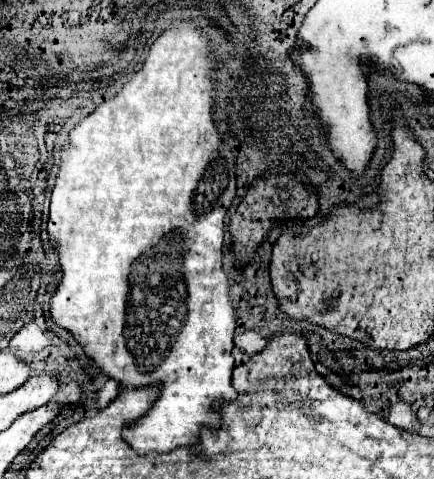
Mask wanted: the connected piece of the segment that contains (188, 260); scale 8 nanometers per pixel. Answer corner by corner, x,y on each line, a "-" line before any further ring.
186,21
186,23
174,23
172,25
172,29
168,29
166,33
162,33
158,39
156,39
156,43
152,45
152,49
150,49
150,55
148,55
148,59
146,59
146,63
144,63
144,67
142,67
142,71
138,71
124,87
122,87
122,91
114,97
114,99
110,99
110,101
106,101
106,103
102,103
92,115
88,115
86,119
82,119
72,131
70,131
70,145
62,151
62,165
60,165
60,173
58,173
58,179
56,179
56,187
54,187
54,191
52,191
52,203
50,203
50,221
48,221
48,235
50,235
50,245
56,249
56,253
58,253
58,263
60,263
60,271
62,271
62,279
60,279
60,285
56,287
56,293
50,297
50,315
52,315
52,321
58,325
58,327
62,327
62,329
66,329
66,331
70,331
72,335
74,335
74,339
82,345
82,349
84,349
84,353
86,353
86,357
88,359
92,359
94,361
94,365
106,375
106,377
110,377
110,379
114,379
114,381
118,381
120,383
120,387
122,389
138,389
138,387
158,387
160,391
158,391
158,397
156,397
156,401
154,401
154,405
140,417
140,419
136,419
136,421
132,421
132,423
128,423
128,427
124,427
124,431
122,431
122,439
138,453
138,455
146,455
146,453
150,453
150,451
156,451
156,453
168,453
168,451
172,451
172,449
176,449
176,447
192,447
192,445
196,445
198,443
198,437
200,437
200,429
204,429
204,427
208,427
208,429
220,429
220,425
222,425
222,421
220,421
220,413
216,413
216,405
220,403
220,405
226,405
226,403
232,403
232,399
236,399
236,391
234,391
234,387
232,387
232,369
234,369
234,357
230,357
230,353
232,353
232,347
234,347
234,343
232,343
232,337
234,337
234,327
236,327
236,315
234,315
234,307
232,307
232,301
230,301
230,295
228,295
228,277
226,277
226,273
224,273
224,269
222,269
222,241
224,241
224,219
226,219
226,213
228,213
228,209
230,209
230,205
232,205
232,199
234,199
234,195
236,195
236,179
234,179
234,171
236,171
236,163
234,163
234,153
222,143
222,139
220,139
220,135
218,135
218,131
216,131
216,125
214,125
214,119
212,119
212,91
214,91
214,83
210,81
210,73
212,73
212,67
214,67
214,63
212,63
212,57
210,57
210,51
212,51
212,45
208,43
208,39
206,39
206,35
200,31
200,29
196,29
190,21

